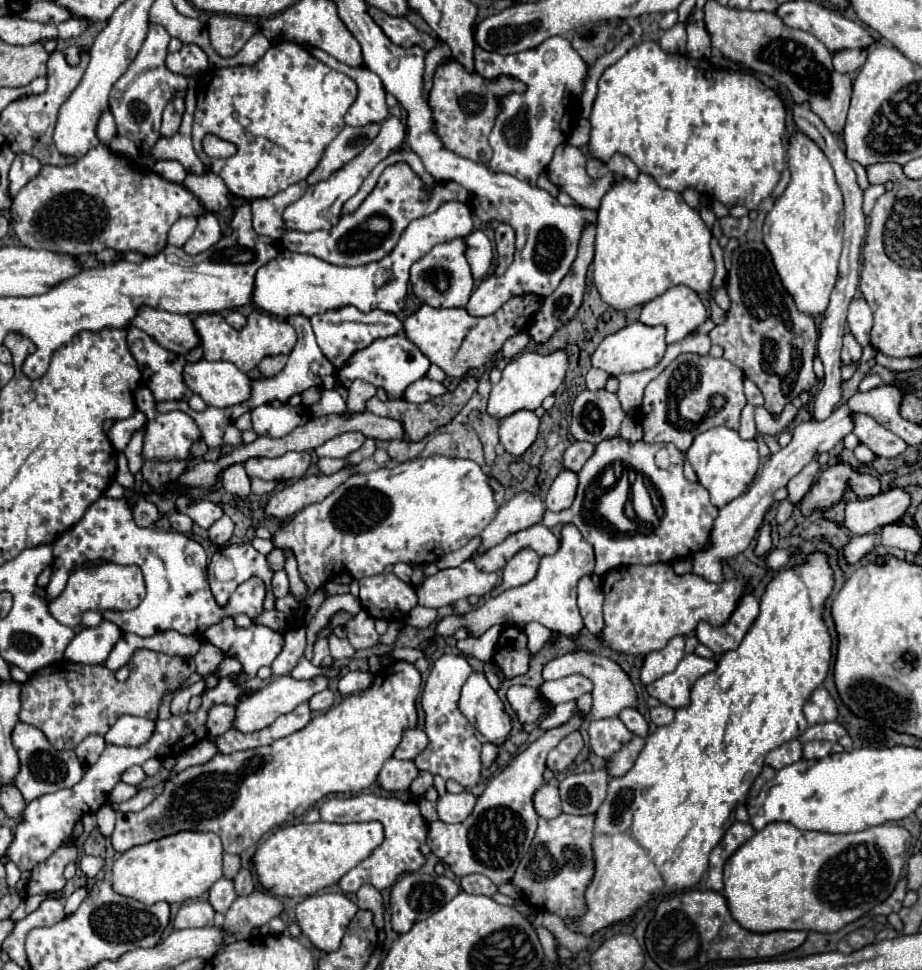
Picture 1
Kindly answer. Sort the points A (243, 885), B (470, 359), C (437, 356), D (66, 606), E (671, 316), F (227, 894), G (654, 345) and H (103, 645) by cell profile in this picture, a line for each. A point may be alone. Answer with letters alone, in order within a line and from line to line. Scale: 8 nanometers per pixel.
A
B C
D
E
F
G
H

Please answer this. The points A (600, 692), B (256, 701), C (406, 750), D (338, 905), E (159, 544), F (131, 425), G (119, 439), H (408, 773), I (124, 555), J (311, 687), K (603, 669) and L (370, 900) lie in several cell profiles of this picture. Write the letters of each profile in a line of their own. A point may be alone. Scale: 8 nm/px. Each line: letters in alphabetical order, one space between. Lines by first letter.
A K
B J
C
D
E I
F G
H
L

